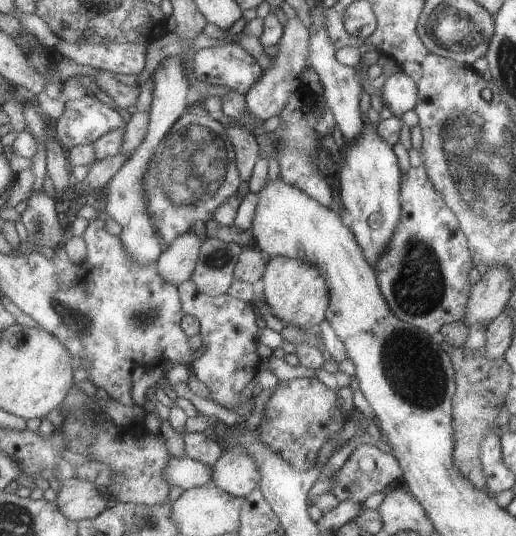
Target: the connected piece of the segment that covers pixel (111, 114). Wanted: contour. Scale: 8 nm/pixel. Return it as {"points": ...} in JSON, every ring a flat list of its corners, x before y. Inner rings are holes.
{"points":[[88,95,65,104,64,113,55,128,67,151,94,144,107,132,121,130,126,123,128,127,128,117,120,109,95,98,95,95]]}

